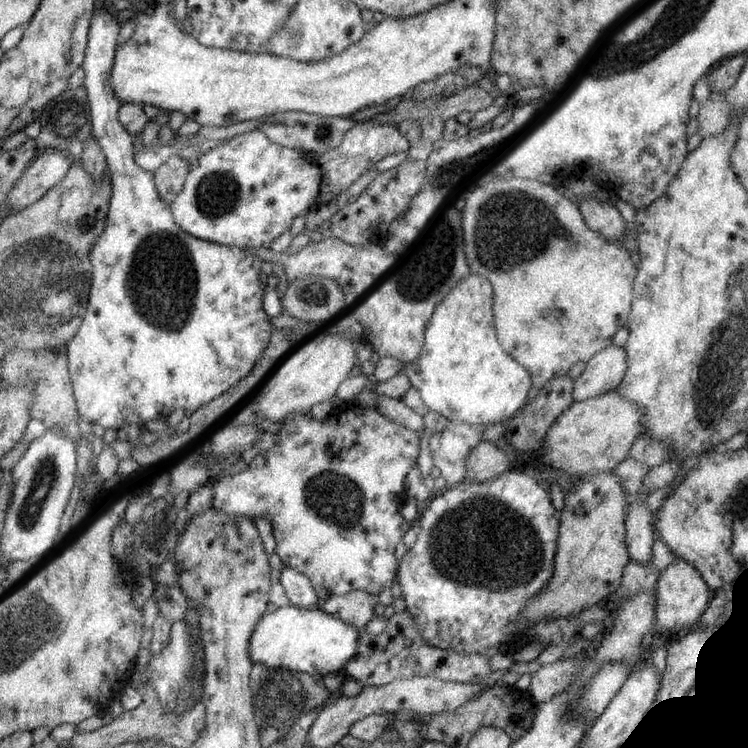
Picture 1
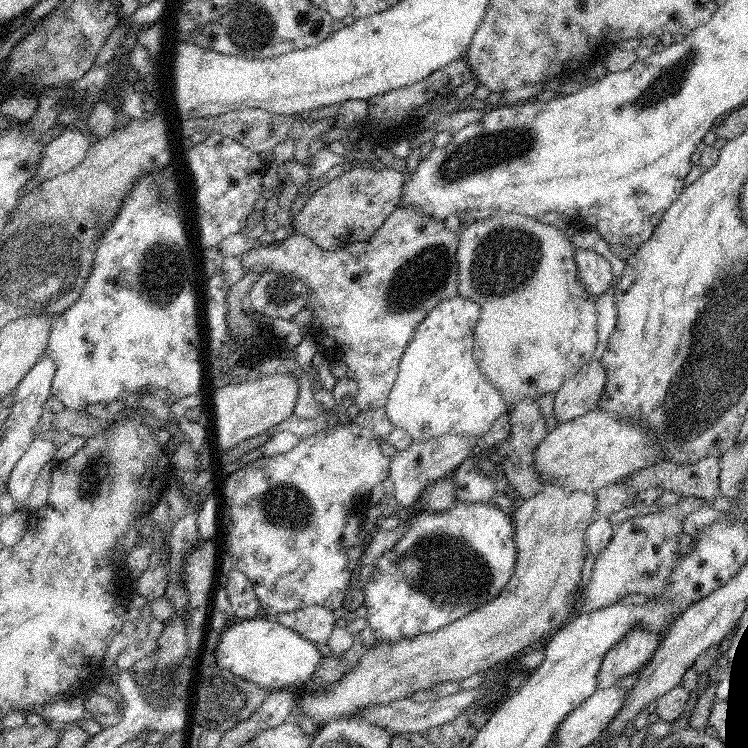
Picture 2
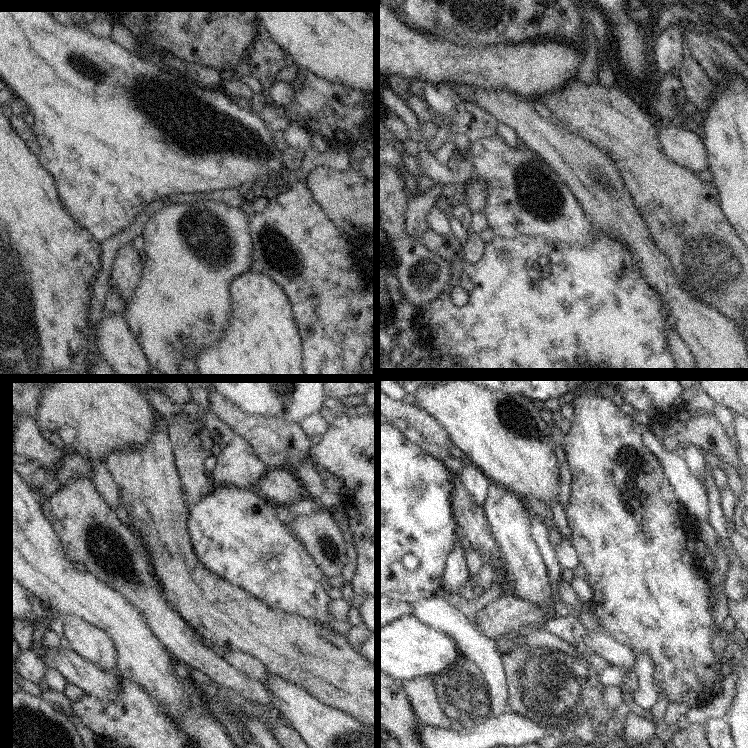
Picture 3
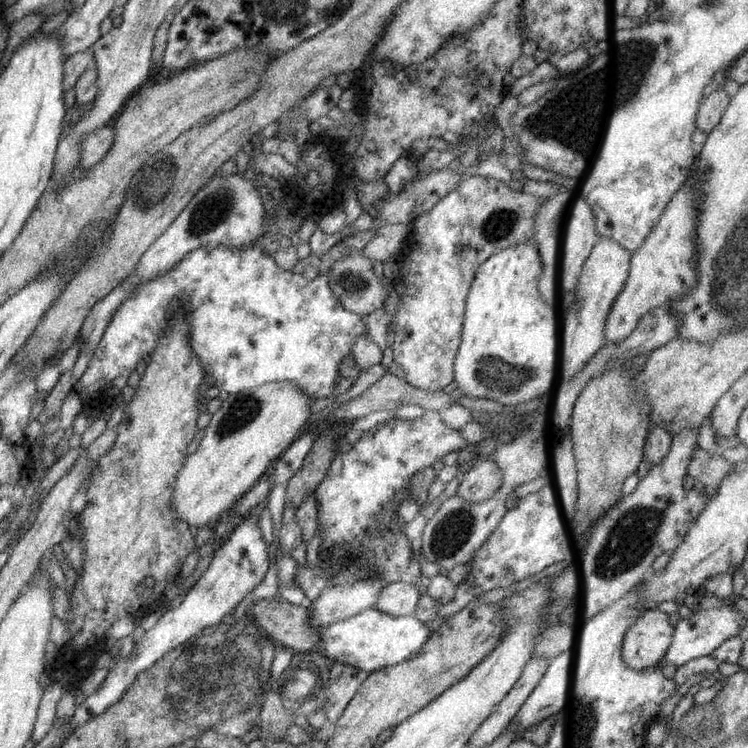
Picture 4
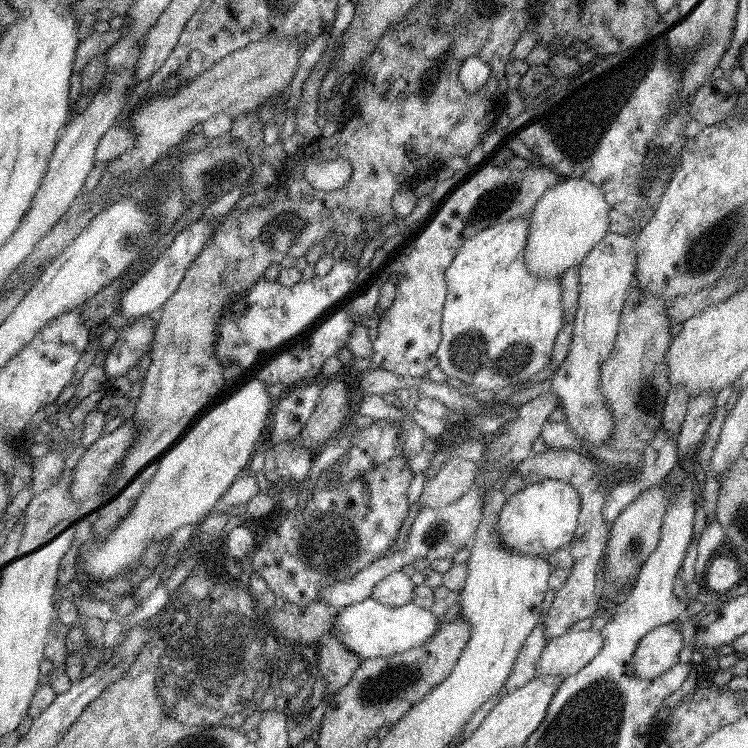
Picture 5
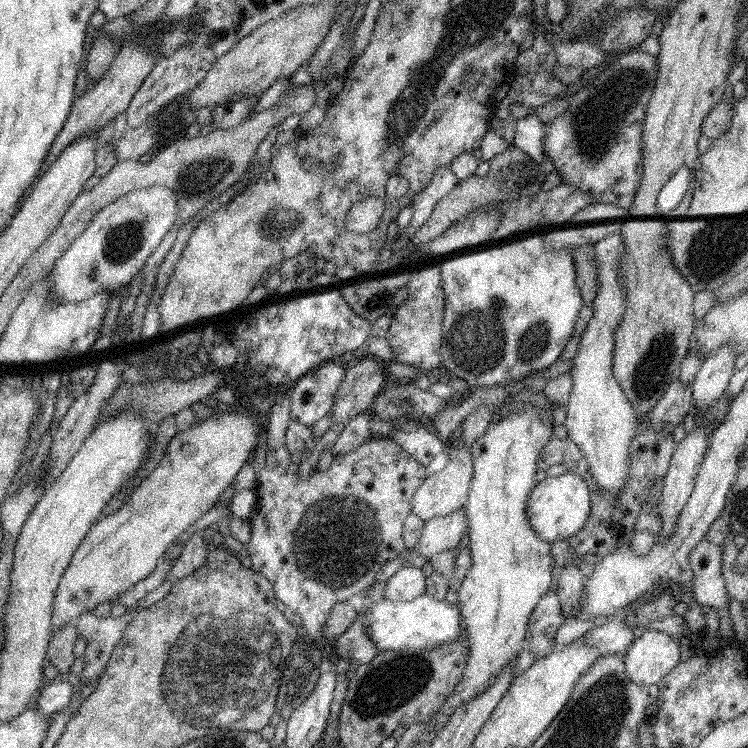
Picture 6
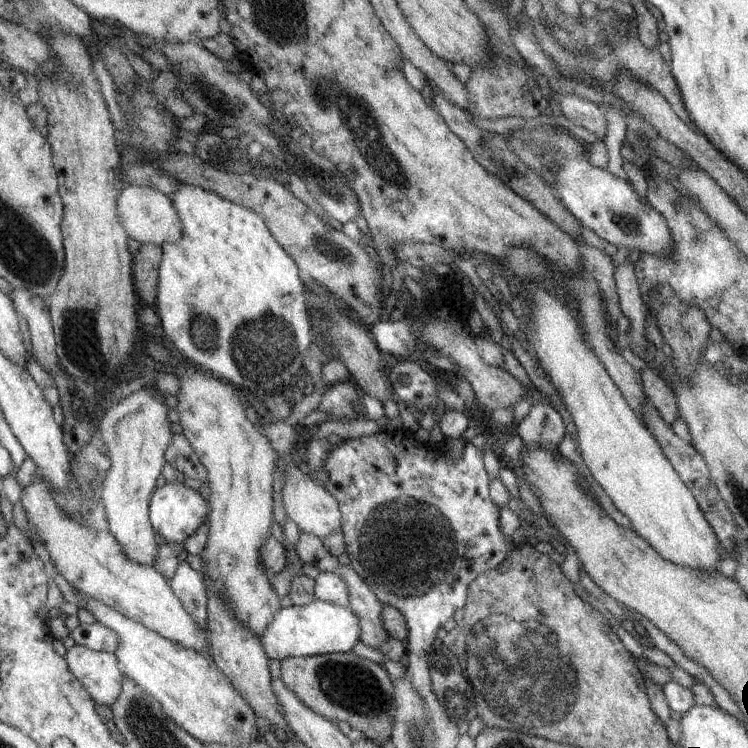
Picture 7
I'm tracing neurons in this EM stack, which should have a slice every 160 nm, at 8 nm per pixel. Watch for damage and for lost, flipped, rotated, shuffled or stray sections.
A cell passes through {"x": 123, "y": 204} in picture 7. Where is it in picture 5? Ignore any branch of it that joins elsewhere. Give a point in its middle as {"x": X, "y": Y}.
{"x": 571, "y": 218}

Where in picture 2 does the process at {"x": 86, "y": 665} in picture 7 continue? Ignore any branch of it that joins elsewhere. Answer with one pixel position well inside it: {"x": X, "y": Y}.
{"x": 629, "y": 656}

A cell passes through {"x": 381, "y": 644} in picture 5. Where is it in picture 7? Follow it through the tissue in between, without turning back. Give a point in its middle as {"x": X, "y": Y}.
{"x": 320, "y": 628}

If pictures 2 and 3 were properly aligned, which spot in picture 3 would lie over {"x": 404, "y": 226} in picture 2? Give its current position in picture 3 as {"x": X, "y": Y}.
{"x": 314, "y": 218}

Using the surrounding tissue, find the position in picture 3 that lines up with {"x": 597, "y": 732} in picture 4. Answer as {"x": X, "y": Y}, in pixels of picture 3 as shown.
{"x": 144, "y": 742}

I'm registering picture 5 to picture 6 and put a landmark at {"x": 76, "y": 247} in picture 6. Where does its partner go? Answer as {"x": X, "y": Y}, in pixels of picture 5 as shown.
{"x": 80, "y": 240}

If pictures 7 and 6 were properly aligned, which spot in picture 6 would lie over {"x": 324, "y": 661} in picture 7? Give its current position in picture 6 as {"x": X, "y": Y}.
{"x": 422, "y": 655}

